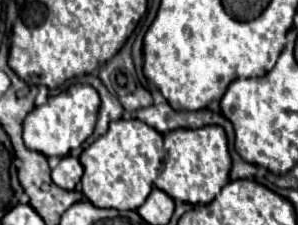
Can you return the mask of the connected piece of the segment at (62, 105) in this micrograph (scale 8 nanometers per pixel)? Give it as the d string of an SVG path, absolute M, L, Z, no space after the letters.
M72 85L66 91L52 95L46 105L36 107L24 119L24 143L28 149L40 151L46 157L66 157L70 149L80 147L94 131L100 111L100 95L92 85Z

